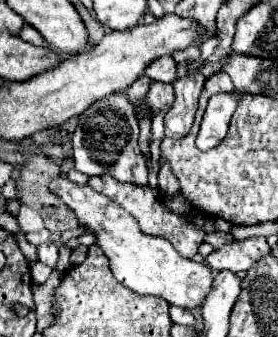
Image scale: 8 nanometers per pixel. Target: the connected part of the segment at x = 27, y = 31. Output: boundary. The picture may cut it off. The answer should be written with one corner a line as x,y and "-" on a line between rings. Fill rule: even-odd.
29,24
23,26
23,30
19,32
19,38
25,40
25,42
29,42
29,44
33,44
33,46
47,46
47,42

